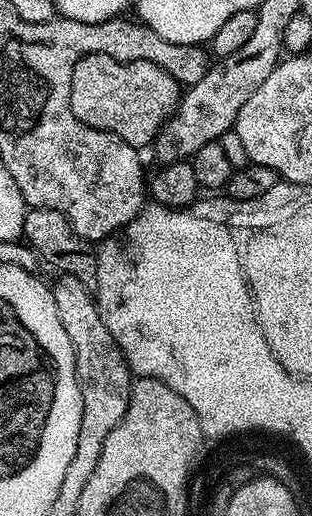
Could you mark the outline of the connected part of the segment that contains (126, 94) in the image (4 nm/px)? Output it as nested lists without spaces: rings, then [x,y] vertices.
[[[88,54],[72,70],[70,109],[81,124],[109,132],[139,150],[149,149],[158,132],[178,109],[180,85],[172,74],[147,60],[117,60]]]

